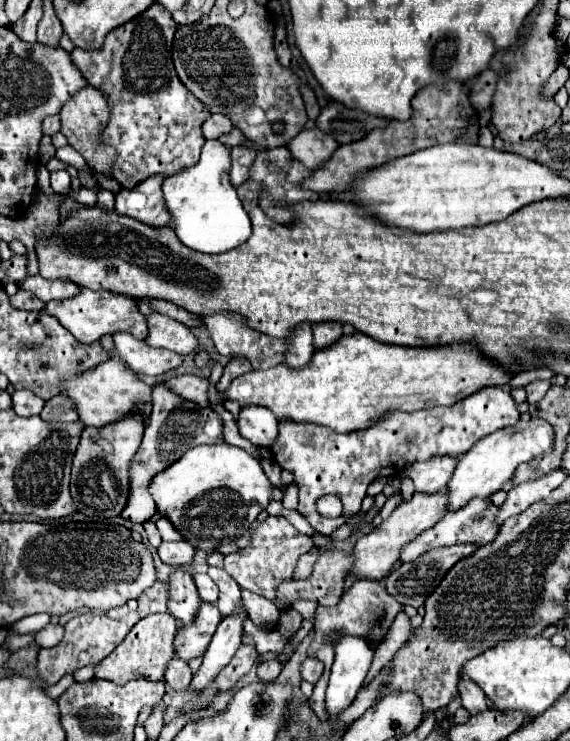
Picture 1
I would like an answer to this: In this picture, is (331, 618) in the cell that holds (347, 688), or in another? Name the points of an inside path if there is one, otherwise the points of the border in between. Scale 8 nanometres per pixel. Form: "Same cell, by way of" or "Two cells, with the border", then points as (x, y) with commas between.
Two cells, with the border (325, 705), (327, 686), (329, 685), (331, 668), (335, 659), (335, 646), (337, 646), (337, 644), (345, 636), (356, 636), (357, 638), (364, 639)

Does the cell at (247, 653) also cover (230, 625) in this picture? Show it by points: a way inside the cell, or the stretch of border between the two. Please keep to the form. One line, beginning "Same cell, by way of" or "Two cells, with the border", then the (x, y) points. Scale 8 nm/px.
Two cells, with the border (214, 682), (217, 674), (229, 664), (242, 643)

